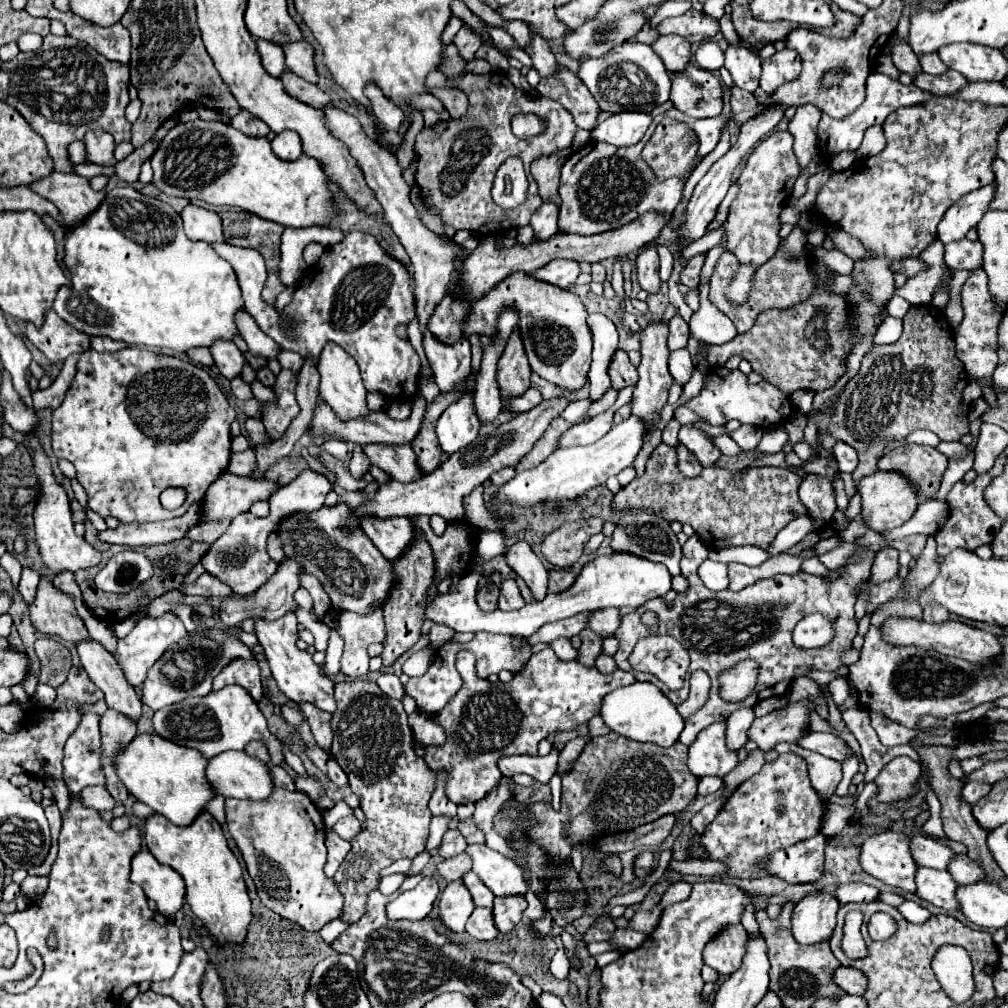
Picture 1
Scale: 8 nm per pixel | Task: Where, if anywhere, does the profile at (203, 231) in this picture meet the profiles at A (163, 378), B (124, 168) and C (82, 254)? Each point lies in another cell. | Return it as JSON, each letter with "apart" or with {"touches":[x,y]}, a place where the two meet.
{"A":"apart","B":"apart","C":{"touches":[187,235]}}

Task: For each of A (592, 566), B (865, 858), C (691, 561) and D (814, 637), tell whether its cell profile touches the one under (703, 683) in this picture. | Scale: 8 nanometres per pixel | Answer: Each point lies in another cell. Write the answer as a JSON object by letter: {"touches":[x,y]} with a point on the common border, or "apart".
{"A":"apart","B":"apart","C":{"touches":[709,689]},"D":"apart"}

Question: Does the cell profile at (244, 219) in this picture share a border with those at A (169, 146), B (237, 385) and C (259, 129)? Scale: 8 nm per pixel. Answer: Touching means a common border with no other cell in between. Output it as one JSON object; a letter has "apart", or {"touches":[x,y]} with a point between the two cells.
{"A":{"touches":[262,217]},"B":"apart","C":"apart"}

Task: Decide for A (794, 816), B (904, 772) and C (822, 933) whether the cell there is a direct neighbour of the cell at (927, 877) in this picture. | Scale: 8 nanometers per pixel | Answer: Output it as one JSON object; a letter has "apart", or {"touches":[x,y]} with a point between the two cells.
{"A":"apart","B":"apart","C":"apart"}

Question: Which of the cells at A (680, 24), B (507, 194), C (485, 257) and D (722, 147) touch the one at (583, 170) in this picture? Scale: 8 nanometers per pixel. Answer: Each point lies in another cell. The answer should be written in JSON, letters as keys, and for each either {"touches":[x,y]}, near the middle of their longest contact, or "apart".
{"A":"apart","B":"apart","C":{"touches":[611,229]},"D":{"touches":[683,187]}}

